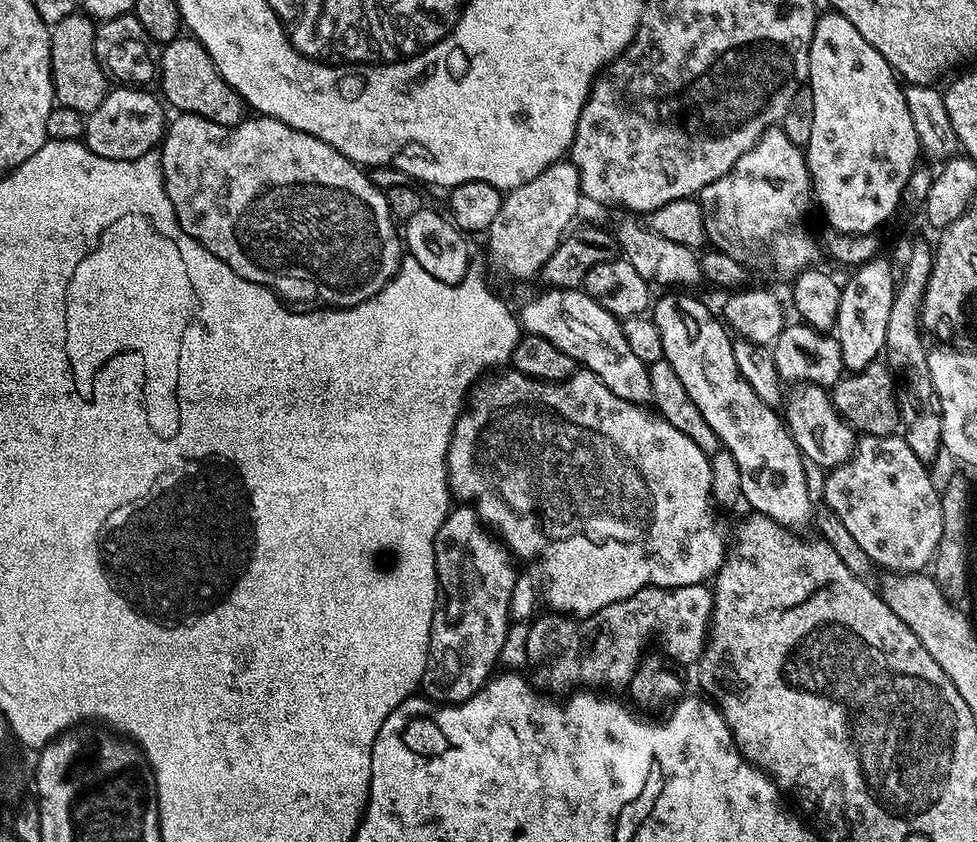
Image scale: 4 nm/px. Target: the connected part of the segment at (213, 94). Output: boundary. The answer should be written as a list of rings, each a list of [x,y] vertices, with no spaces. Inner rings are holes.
[[[181,34],[163,45],[158,56],[158,84],[159,80],[163,99],[172,103],[177,113],[201,116],[219,124],[238,124],[245,119],[244,100],[224,81],[208,51],[191,35]]]

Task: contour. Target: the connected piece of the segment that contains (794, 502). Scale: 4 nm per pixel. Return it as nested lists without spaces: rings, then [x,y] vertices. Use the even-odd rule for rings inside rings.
[[[674,290],[670,296],[664,296],[653,303],[650,308],[650,319],[656,324],[658,334],[662,338],[664,359],[674,366],[674,374],[682,386],[686,386],[686,394],[694,398],[694,406],[702,410],[702,418],[710,422],[710,430],[719,438],[725,451],[734,454],[734,462],[738,462],[738,470],[742,474],[742,490],[740,495],[743,503],[749,504],[752,512],[760,512],[766,518],[778,522],[783,528],[804,530],[813,523],[814,503],[808,497],[808,472],[806,461],[800,447],[792,441],[792,434],[788,431],[781,413],[775,407],[762,402],[742,374],[734,360],[732,349],[734,340],[729,329],[722,323],[721,317],[711,312],[700,300],[692,296],[683,296],[683,291]]]

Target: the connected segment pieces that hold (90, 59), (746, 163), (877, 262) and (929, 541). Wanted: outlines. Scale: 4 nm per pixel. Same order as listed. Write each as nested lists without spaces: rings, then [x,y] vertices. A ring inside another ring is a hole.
[[[84,14],[62,18],[62,22],[51,25],[52,85],[56,95],[55,103],[61,108],[90,113],[99,106],[104,95],[110,91],[109,77],[101,68],[94,50],[96,30],[97,25]]]
[[[780,126],[769,128],[749,152],[738,158],[731,173],[716,181],[711,192],[714,199],[720,200],[716,204],[720,217],[710,224],[710,236],[713,241],[716,239],[717,249],[732,250],[735,244],[740,248],[765,244],[773,270],[787,278],[813,267],[822,256],[817,241],[815,244],[800,225],[808,207],[814,204],[808,162],[805,153],[790,142]]]
[[[884,256],[859,265],[840,292],[838,318],[834,335],[842,350],[842,360],[847,371],[860,372],[875,363],[885,349],[886,330],[889,328],[890,308],[895,296],[896,272]]]
[[[861,435],[854,445],[854,451],[845,464],[839,464],[827,473],[824,480],[823,503],[836,512],[854,541],[869,555],[873,565],[880,564],[892,574],[919,572],[933,563],[939,539],[942,537],[942,506],[938,484],[932,481],[925,461],[910,450],[903,435],[865,436]]]

